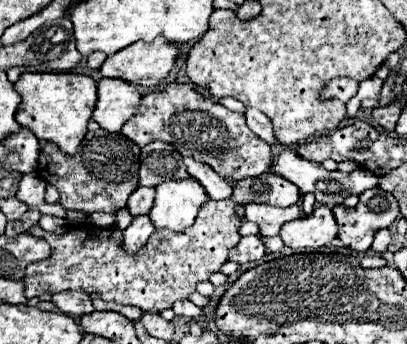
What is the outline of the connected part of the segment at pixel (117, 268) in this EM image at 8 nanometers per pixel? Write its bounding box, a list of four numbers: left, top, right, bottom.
[24,172,300,312]

